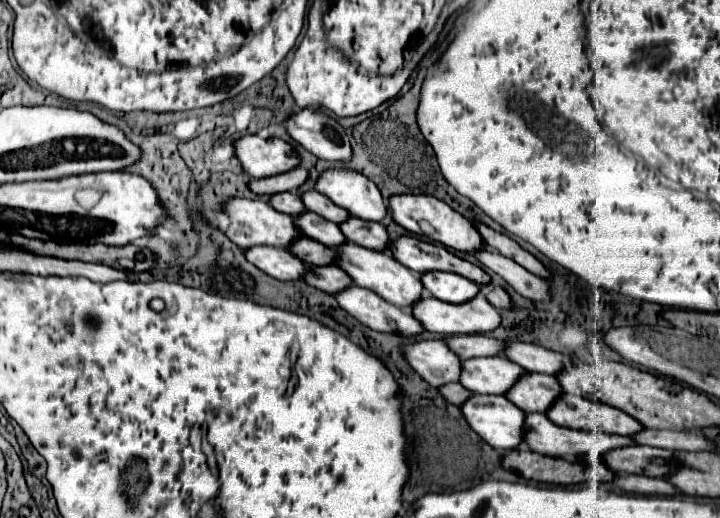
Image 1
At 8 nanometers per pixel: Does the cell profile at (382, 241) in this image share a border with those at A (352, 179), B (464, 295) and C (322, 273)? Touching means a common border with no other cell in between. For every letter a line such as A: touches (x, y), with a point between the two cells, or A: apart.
A: touches (365, 220)
B: apart
C: apart

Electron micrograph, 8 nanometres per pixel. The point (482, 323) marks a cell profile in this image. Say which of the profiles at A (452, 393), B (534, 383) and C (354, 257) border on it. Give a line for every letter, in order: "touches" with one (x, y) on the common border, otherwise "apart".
A: apart
B: apart
C: touches (416, 301)

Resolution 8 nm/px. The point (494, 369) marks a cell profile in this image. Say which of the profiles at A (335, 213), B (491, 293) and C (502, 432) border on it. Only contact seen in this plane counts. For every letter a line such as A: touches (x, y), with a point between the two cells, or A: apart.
A: apart
B: apart
C: touches (489, 394)

